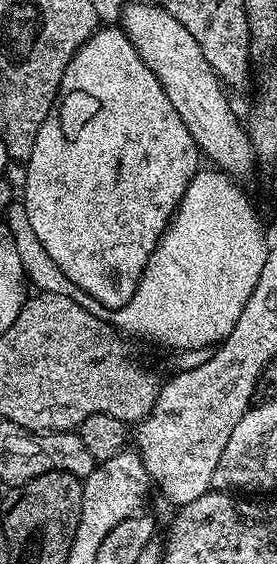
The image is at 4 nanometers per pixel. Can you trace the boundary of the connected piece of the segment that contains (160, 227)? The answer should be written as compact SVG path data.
M100 27L96 29L93 36L73 55L73 59L65 67L65 75L59 84L59 93L55 96L53 107L41 123L41 131L37 131L37 143L33 143L33 155L25 163L27 178L23 181L23 194L21 200L25 211L29 211L29 223L33 227L33 235L41 247L49 254L49 259L61 267L61 271L81 291L93 295L97 303L102 305L104 310L122 309L133 299L135 288L139 286L141 275L153 255L153 251L159 243L159 238L167 230L167 224L171 222L175 215L175 208L179 206L179 200L185 195L185 187L189 187L189 179L201 167L201 154L197 146L193 143L193 135L189 135L189 127L181 123L181 115L173 111L173 103L169 103L169 95L157 83L157 75L145 67L145 63L137 55L135 48L131 46L122 28L106 29Z

